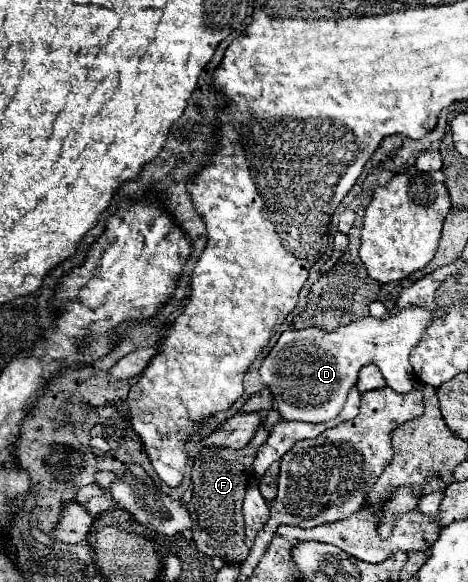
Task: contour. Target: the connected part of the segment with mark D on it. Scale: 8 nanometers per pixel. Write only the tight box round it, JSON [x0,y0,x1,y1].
[261,308,433,422]

